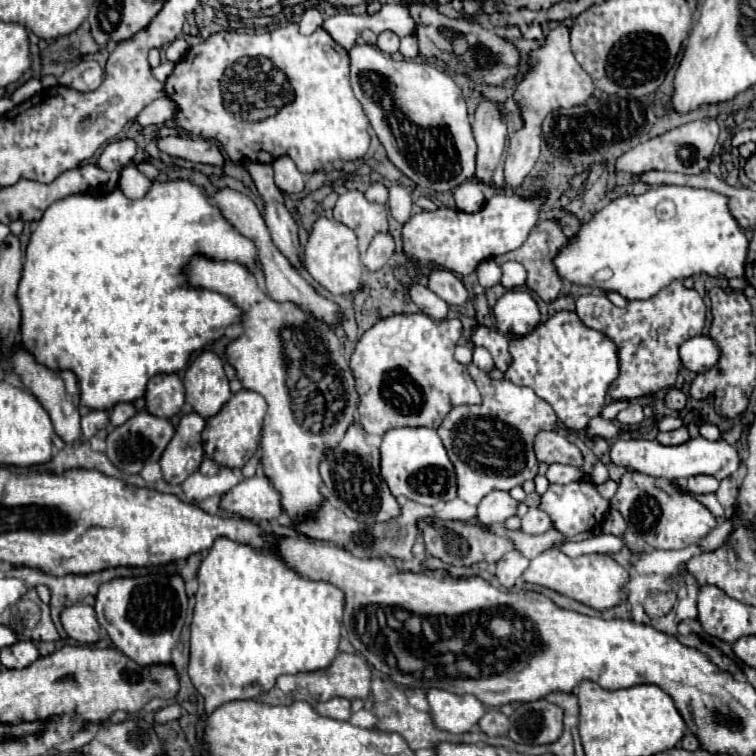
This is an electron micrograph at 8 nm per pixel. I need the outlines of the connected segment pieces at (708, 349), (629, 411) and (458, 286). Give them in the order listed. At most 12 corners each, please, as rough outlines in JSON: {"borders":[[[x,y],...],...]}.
{"borders":[[[697,335],[681,345],[687,369],[703,373],[721,355],[709,335]],[[631,403],[617,413],[621,425],[637,425],[643,421],[641,405]],[[429,273],[429,289],[449,305],[459,307],[469,291],[455,273]]]}

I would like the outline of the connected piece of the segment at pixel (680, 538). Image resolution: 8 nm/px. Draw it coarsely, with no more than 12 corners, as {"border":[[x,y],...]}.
{"border":[[623,473],[611,499],[631,533],[683,549],[717,521],[675,481]]}

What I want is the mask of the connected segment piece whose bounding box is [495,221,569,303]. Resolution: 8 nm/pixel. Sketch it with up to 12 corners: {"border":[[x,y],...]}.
{"border":[[553,221],[541,223],[519,249],[495,263],[517,261],[527,285],[545,303],[563,279],[553,261],[569,239]]}

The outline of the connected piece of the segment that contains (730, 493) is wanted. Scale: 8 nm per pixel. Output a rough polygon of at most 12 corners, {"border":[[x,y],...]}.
{"border":[[733,477],[721,481],[717,499],[725,509],[737,501],[737,481]]}

